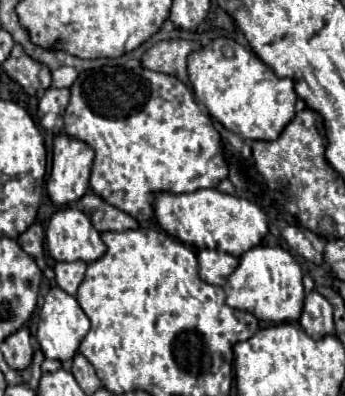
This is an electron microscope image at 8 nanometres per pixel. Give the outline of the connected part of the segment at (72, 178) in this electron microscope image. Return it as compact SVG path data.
M57 135L47 193L53 203L65 205L81 199L89 187L93 149L71 135Z

